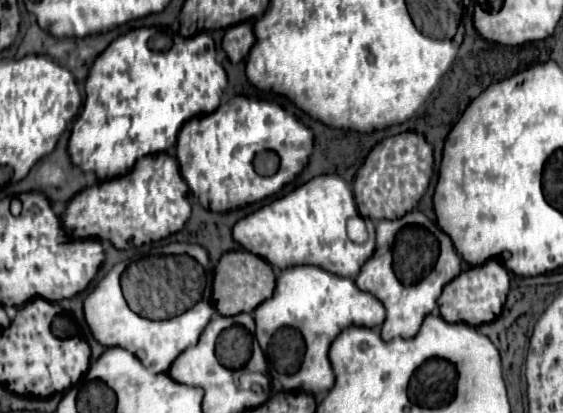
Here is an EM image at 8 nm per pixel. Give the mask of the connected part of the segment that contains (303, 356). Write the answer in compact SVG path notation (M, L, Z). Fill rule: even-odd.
M292 266L280 272L274 294L254 310L254 320L254 336L258 338L258 344L262 346L262 352L268 360L268 376L278 380L284 390L300 390L318 396L320 392L328 392L334 386L334 372L328 360L328 348L332 340L342 330L346 330L346 326L378 328L384 322L384 306L376 296L360 292L350 278L334 276L318 266Z

